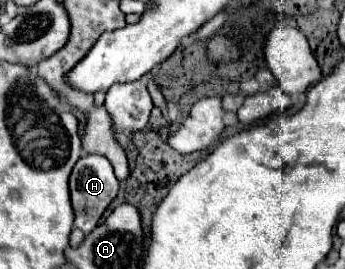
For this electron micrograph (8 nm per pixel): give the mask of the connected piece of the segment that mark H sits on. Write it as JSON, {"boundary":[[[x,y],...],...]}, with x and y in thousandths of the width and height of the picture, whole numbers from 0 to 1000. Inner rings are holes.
{"boundary":[[[241,576],[200,658],[200,710],[206,710],[206,762],[217,792],[217,844],[235,851],[241,866],[264,866],[264,851],[287,829],[299,784],[316,770],[316,755],[333,740],[345,710],[345,673],[328,643],[322,606],[310,584],[293,576]]]}

